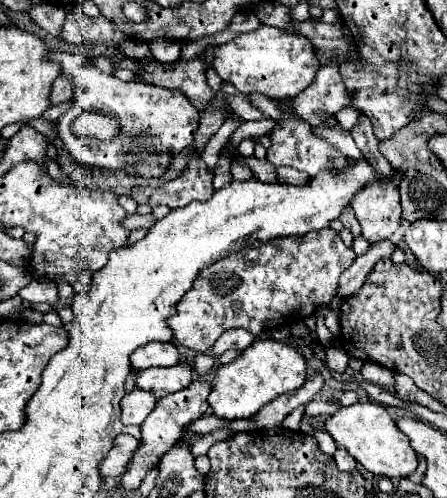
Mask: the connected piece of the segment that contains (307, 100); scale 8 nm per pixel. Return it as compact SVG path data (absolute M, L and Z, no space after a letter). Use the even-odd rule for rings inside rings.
M330 56L328 58L328 64L320 68L320 72L316 74L316 82L312 82L312 86L308 86L308 90L304 90L304 94L298 94L296 98L292 98L290 102L282 102L282 100L270 100L266 98L266 94L250 94L248 96L248 102L258 108L262 114L266 114L268 118L272 118L274 122L280 122L284 116L290 116L290 118L298 118L298 120L304 120L312 126L322 126L324 118L328 118L328 114L334 114L336 110L344 108L344 106L350 106L350 98L348 98L348 92L344 90L344 84L342 84L342 78L338 74L338 64L336 62L338 58L336 56Z

